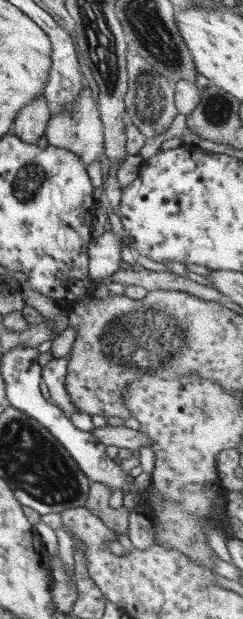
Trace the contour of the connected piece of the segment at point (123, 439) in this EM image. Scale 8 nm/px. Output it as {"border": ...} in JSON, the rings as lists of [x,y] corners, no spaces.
{"border":[[[109,426],[94,428],[92,436],[105,447],[112,446],[116,449],[128,449],[136,451],[142,447],[150,447],[150,440],[142,432],[130,430],[130,428]]]}

